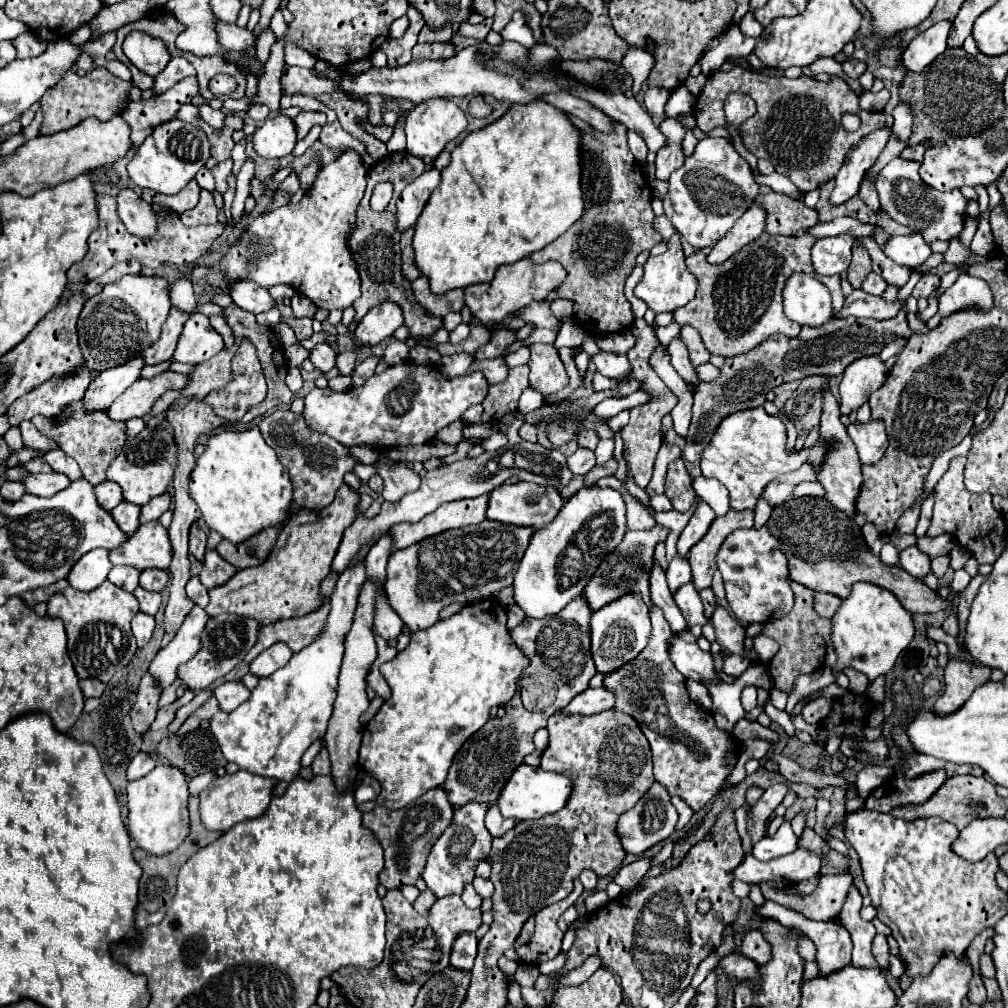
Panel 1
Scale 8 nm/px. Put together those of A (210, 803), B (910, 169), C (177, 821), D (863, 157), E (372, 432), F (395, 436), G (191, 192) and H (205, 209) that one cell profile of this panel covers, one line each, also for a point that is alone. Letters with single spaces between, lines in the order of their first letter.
A
B
C
D
E F
G
H

